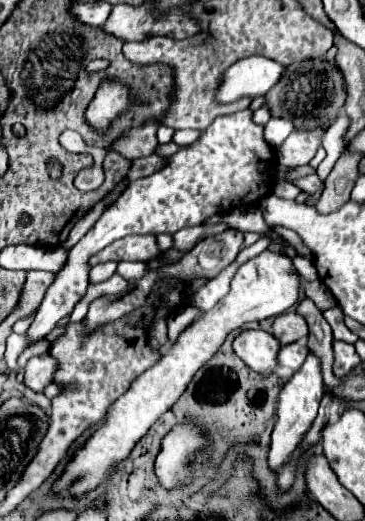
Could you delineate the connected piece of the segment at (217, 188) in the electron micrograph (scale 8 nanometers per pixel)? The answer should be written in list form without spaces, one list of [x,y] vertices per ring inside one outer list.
[[[239,111],[227,117],[217,117],[193,145],[181,149],[169,157],[165,169],[131,181],[121,193],[115,205],[107,207],[101,219],[89,229],[89,233],[69,251],[65,267],[57,273],[55,283],[47,289],[47,295],[35,313],[35,319],[27,331],[27,347],[43,341],[55,325],[67,317],[89,285],[87,259],[127,235],[159,235],[177,233],[183,227],[201,225],[207,217],[223,213],[235,205],[253,205],[271,191],[273,179],[269,169],[275,165],[275,153],[263,139],[263,127],[251,121],[251,111]]]

